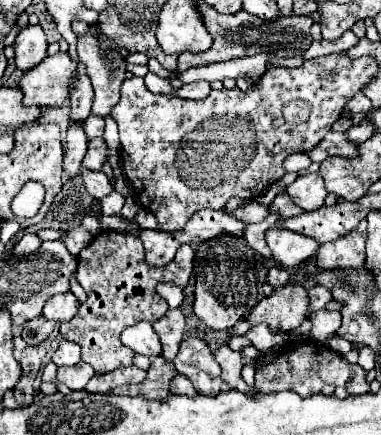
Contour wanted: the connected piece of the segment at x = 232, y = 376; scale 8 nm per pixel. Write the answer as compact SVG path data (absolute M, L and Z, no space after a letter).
M220 346L220 350L214 356L216 356L216 362L222 366L222 380L226 380L230 384L230 388L236 388L247 396L253 397L253 390L244 384L244 380L240 376L240 370L242 370L240 352L230 350L228 346Z

